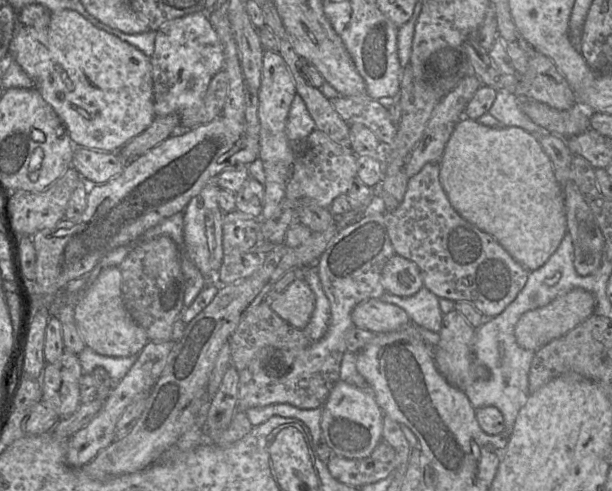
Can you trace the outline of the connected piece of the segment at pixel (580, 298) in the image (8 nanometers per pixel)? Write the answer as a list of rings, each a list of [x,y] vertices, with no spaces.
[[[575,288],[558,296],[548,305],[524,313],[515,326],[517,344],[526,350],[537,351],[554,339],[560,338],[595,313],[595,298],[592,293]]]

